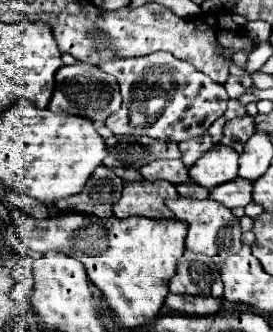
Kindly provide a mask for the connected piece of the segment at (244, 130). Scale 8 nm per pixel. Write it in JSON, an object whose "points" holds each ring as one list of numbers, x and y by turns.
{"points":[[245,114,241,118,233,118,223,126,223,138,219,144,231,146,235,152,243,152,243,144,255,132,255,118]]}

